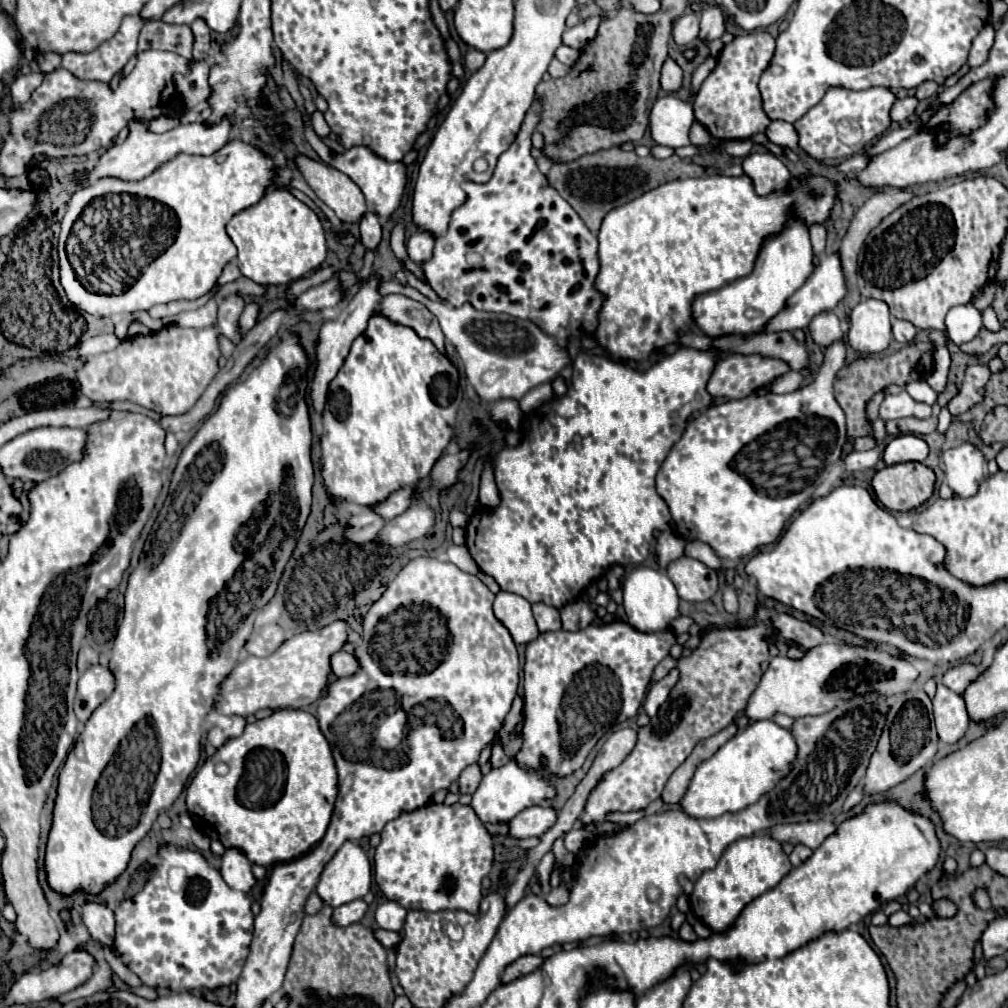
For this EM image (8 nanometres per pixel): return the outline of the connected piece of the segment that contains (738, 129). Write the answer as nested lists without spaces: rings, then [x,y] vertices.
[[[749,32],[733,38],[721,54],[715,70],[703,80],[701,90],[693,100],[695,120],[715,140],[747,140],[753,134],[765,132],[769,118],[761,108],[761,94],[757,88],[759,76],[769,66],[775,52],[775,40],[767,32]]]

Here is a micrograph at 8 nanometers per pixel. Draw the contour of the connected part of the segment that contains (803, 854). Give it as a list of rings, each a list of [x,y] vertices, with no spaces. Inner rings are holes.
[[[797,844],[797,846],[793,848],[793,852],[789,854],[789,860],[791,860],[793,866],[799,866],[799,864],[805,862],[811,854],[813,854],[811,848],[807,848],[807,846],[803,846],[803,844]]]

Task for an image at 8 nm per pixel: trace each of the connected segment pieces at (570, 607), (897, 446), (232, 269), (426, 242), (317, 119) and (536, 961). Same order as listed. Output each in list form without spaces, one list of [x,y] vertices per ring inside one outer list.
[[[583,600],[571,602],[561,608],[563,630],[569,630],[569,632],[577,632],[577,630],[587,628],[593,622],[593,618],[595,618],[595,610]]]
[[[897,436],[893,438],[885,452],[883,452],[883,462],[887,466],[893,466],[893,464],[901,464],[901,462],[923,462],[927,458],[927,444],[923,438],[919,436]]]
[[[229,262],[229,264],[223,268],[221,276],[217,278],[217,284],[215,284],[215,286],[223,286],[223,284],[227,284],[227,282],[233,282],[233,280],[237,280],[239,276],[241,276],[241,272],[239,272],[237,264],[235,264],[235,262]]]
[[[417,232],[411,236],[409,244],[407,244],[407,252],[409,258],[417,264],[425,264],[427,260],[431,260],[433,256],[433,238],[429,232]]]
[[[315,110],[315,112],[311,114],[311,120],[313,120],[313,130],[315,130],[319,136],[327,136],[327,134],[329,134],[329,126],[327,126],[327,122],[325,122],[325,118],[323,118],[323,112]]]
[[[521,956],[521,958],[517,958],[513,964],[509,964],[505,968],[505,972],[501,976],[501,982],[503,984],[509,984],[511,980],[521,978],[521,976],[537,970],[541,964],[543,964],[543,958],[541,956]]]

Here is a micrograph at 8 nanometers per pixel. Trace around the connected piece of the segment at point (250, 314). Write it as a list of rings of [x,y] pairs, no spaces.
[[[247,304],[247,306],[245,306],[243,314],[239,316],[239,328],[237,328],[239,334],[241,334],[241,338],[255,326],[257,314],[259,314],[259,306],[257,306],[257,304]]]

